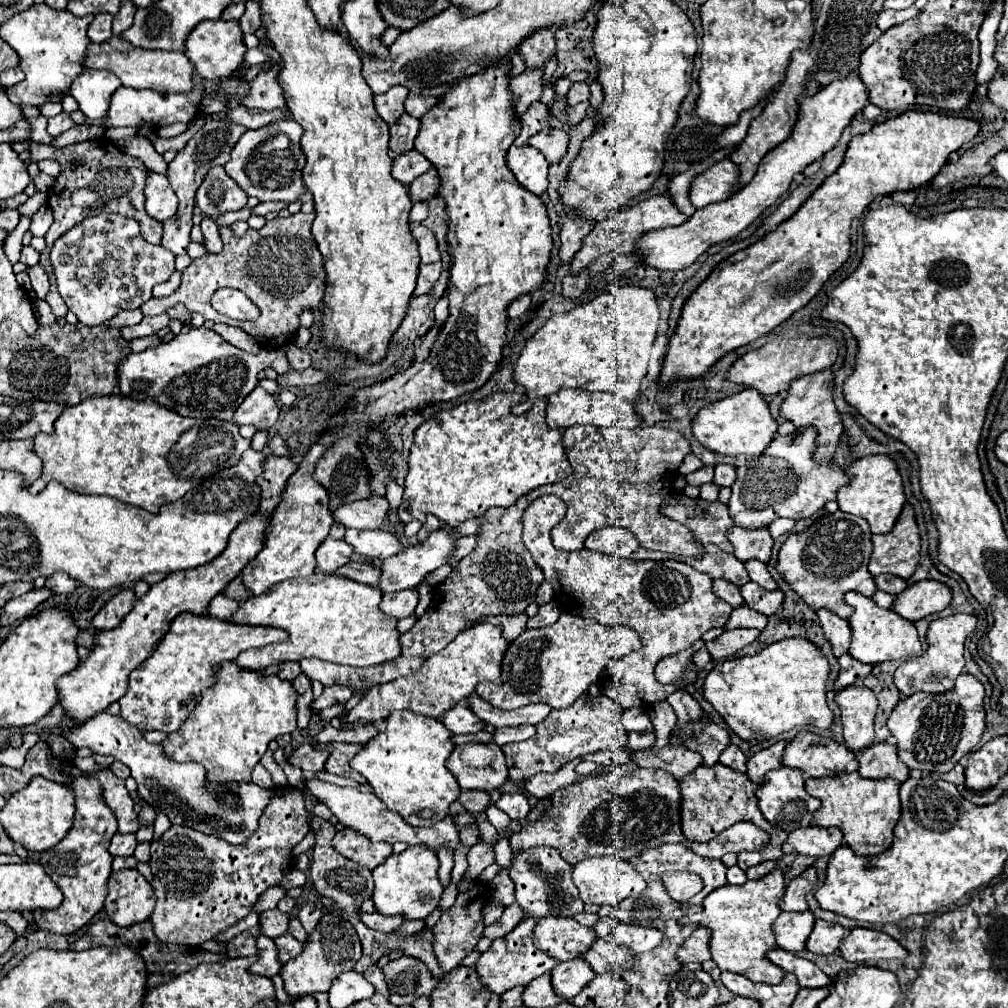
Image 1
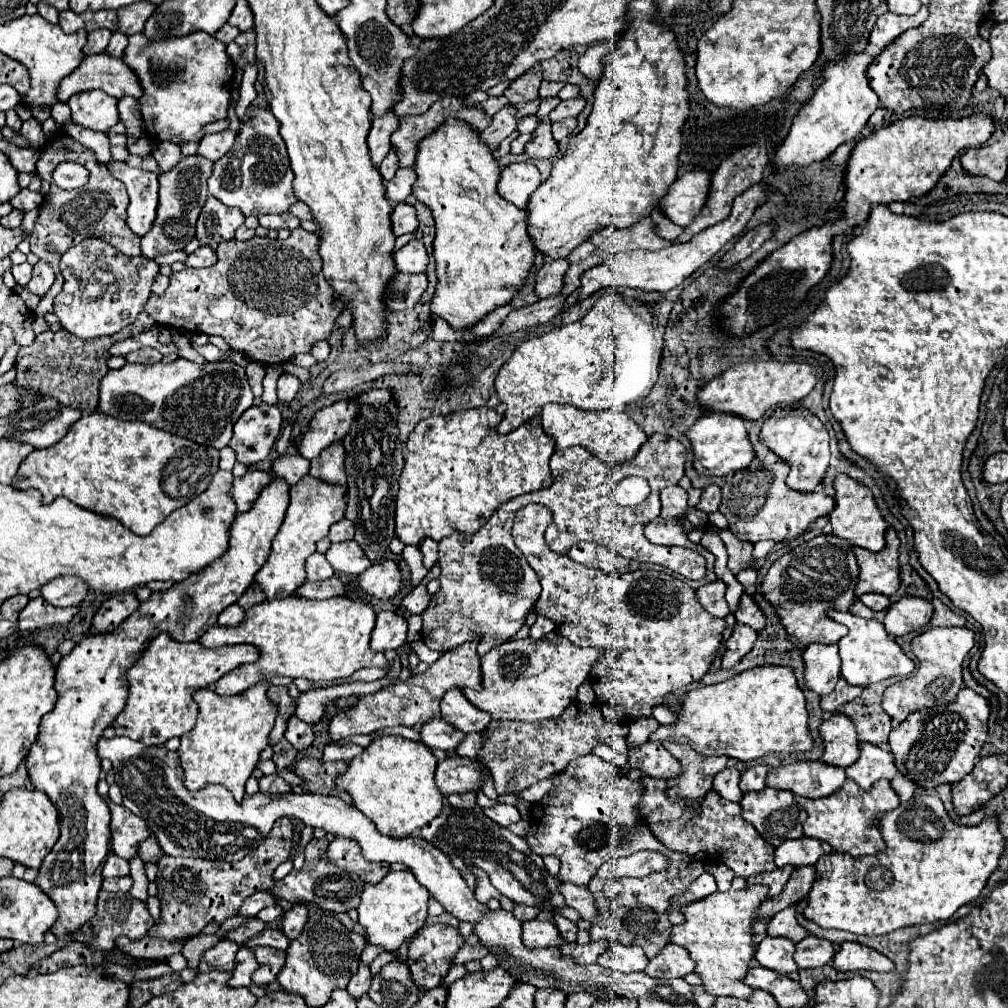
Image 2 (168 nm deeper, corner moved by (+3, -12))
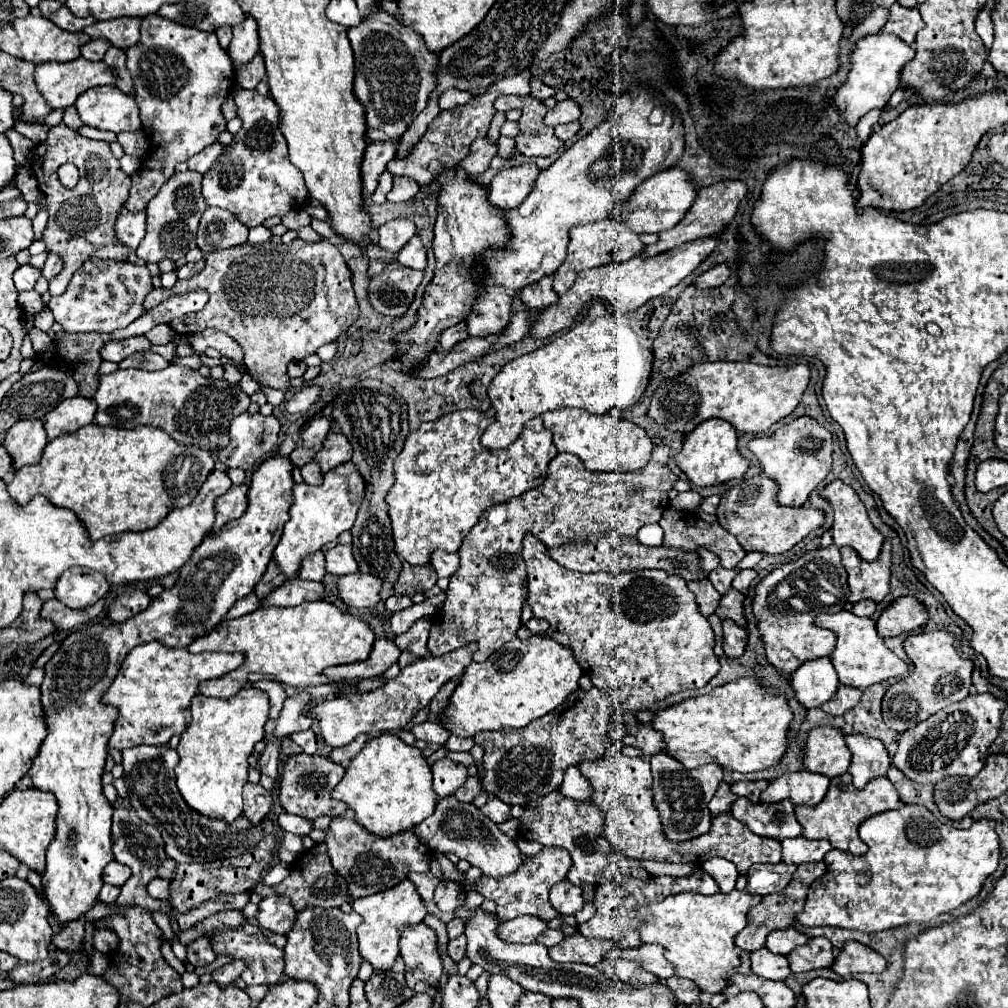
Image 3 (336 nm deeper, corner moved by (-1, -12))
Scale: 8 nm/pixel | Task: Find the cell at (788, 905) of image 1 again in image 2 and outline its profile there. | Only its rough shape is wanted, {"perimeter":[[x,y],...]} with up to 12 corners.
{"perimeter":[[795,905],[775,913],[767,933],[795,943],[809,935],[795,919]]}

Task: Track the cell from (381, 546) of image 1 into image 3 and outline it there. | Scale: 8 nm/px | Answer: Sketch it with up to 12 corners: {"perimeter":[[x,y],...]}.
{"perimeter":[[351,545],[325,553],[325,571],[349,575],[357,571]]}

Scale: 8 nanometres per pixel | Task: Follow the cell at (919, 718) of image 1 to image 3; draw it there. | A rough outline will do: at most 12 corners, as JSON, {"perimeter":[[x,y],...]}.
{"perimeter":[[1007,703],[949,705],[897,741],[915,783],[975,777]]}

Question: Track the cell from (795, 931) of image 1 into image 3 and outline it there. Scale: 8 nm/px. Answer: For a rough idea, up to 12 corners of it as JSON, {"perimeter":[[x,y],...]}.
{"perimeter":[[765,947],[751,953],[751,971],[771,981],[791,975],[787,957]]}

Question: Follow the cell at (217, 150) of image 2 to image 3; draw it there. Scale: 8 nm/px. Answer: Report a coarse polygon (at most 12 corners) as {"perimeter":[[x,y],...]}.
{"perimeter":[[213,143],[189,157],[191,171],[205,173],[223,153],[221,143]]}

